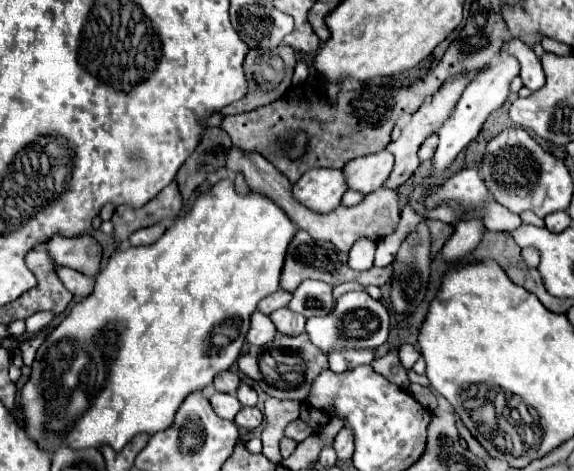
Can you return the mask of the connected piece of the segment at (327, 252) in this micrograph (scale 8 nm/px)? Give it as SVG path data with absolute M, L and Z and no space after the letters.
M298 231L292 239L292 243L288 245L288 253L286 253L286 261L284 261L284 269L282 269L282 277L280 277L280 287L288 293L296 291L296 287L306 281L306 279L318 279L318 281L324 281L328 285L340 285L340 283L346 283L346 281L356 281L360 285L384 285L388 283L392 277L392 267L372 267L368 271L352 271L348 267L348 253L342 253L338 251L332 243L328 241L316 241L312 239L306 231Z

